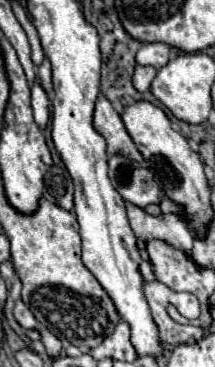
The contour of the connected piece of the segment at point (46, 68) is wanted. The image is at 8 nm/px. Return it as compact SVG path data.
M47 58L41 62L37 74L39 74L39 78L41 78L41 86L43 86L45 92L51 96L51 90L53 90L53 86L51 86L51 64L49 64Z

